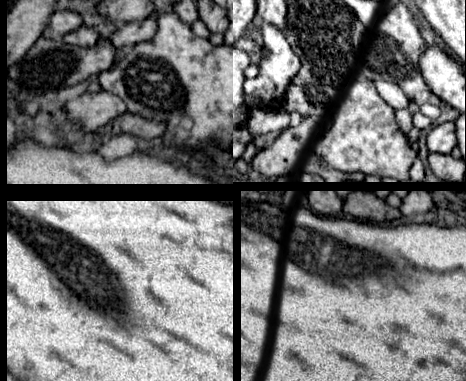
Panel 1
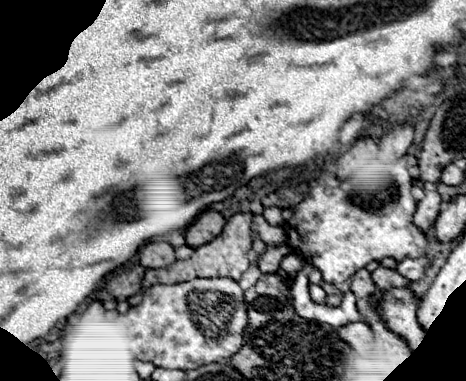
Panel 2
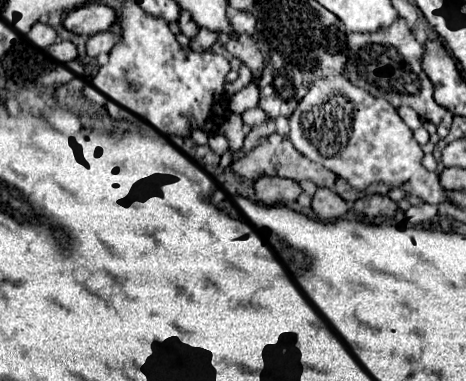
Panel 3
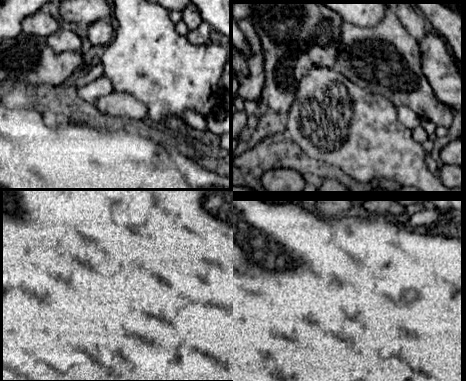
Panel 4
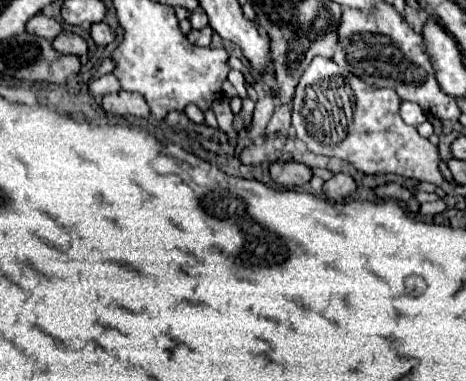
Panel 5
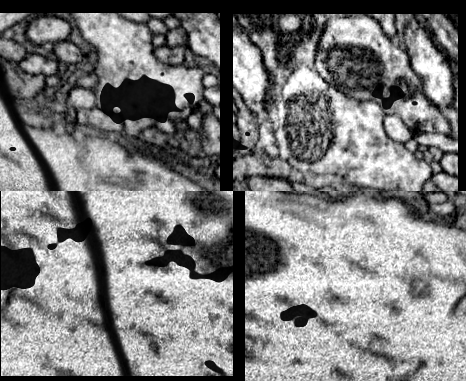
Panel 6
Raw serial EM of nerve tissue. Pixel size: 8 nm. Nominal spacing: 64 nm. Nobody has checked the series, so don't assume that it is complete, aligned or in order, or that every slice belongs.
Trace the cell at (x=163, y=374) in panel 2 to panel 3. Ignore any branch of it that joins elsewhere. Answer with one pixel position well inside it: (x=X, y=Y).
(x=413, y=122)

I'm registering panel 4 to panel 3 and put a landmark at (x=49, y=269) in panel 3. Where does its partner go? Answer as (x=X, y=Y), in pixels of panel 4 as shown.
(x=46, y=274)

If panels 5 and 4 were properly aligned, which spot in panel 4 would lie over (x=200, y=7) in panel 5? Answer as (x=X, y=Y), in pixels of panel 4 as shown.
(x=195, y=4)

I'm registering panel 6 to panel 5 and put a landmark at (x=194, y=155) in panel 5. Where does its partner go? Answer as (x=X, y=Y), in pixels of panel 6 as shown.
(x=169, y=173)

